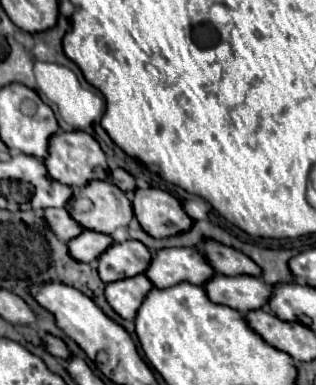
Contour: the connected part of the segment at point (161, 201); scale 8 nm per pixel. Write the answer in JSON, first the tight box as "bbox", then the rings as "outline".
{"bbox":[132,188,192,238],"outline":[[[136,188],[132,210],[142,230],[154,238],[166,238],[192,226],[192,218],[182,210],[180,202],[158,188]]]}

